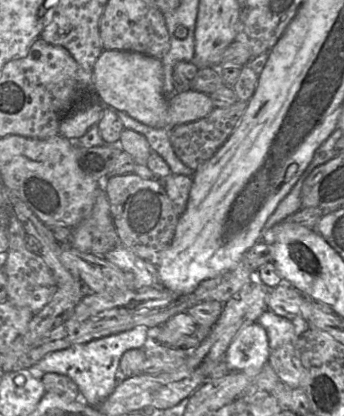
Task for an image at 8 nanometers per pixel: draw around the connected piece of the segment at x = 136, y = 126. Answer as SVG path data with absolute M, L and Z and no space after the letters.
M114 110L125 128L141 133L146 137L152 151L157 152L169 165L172 174L193 176L192 169L187 167L176 155L171 144L168 128L154 128L145 125L126 113Z

